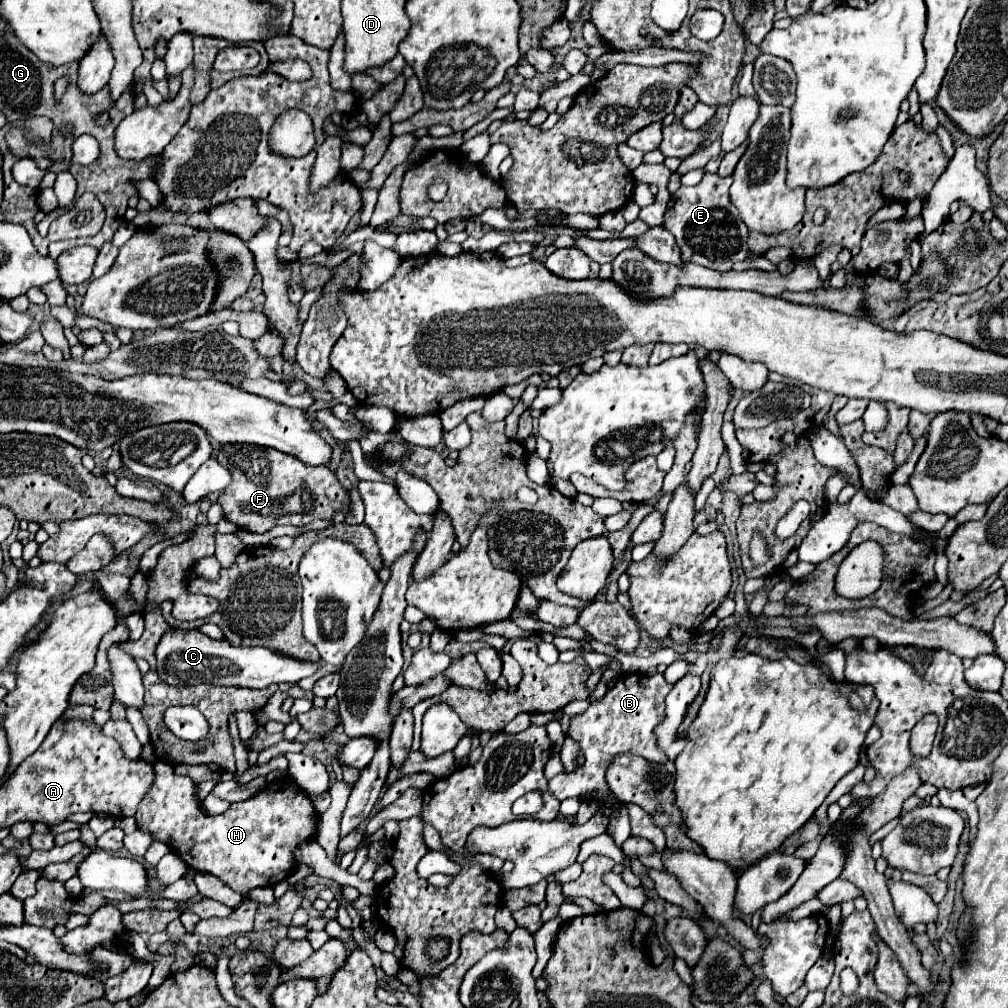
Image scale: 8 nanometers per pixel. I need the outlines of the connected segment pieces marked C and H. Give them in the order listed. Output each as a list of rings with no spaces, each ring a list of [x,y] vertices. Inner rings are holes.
[[[168,629],[156,647],[156,671],[158,677],[176,687],[192,687],[198,683],[210,685],[236,685],[250,689],[264,689],[272,683],[298,683],[300,679],[318,671],[318,663],[294,661],[292,657],[274,653],[264,647],[232,647],[226,641],[216,641],[200,633],[198,629]]]
[[[164,761],[154,763],[154,783],[138,805],[134,817],[140,831],[148,831],[154,841],[172,845],[174,853],[178,853],[178,857],[190,869],[218,877],[240,895],[246,895],[250,889],[256,887],[274,887],[276,883],[284,881],[294,871],[294,849],[298,841],[312,839],[316,835],[318,821],[308,795],[290,777],[280,777],[278,781],[268,783],[266,789],[258,793],[258,797],[242,803],[232,803],[230,809],[222,815],[208,815],[198,801],[198,787],[194,785],[194,781],[190,777],[176,775],[172,765]]]

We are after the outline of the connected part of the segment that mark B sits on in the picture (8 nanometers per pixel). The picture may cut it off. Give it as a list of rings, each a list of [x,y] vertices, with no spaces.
[[[638,673],[624,675],[618,679],[616,687],[608,691],[604,699],[600,699],[598,703],[592,703],[586,713],[572,717],[568,735],[584,751],[586,763],[584,767],[576,769],[570,775],[560,773],[554,779],[550,779],[548,791],[560,801],[570,797],[588,799],[593,794],[592,791],[598,791],[598,795],[602,797],[606,795],[612,797],[612,793],[608,791],[606,779],[604,779],[604,769],[612,761],[614,755],[634,753],[650,761],[666,761],[666,753],[660,749],[654,729],[664,719],[664,699],[670,693],[670,689],[672,685],[664,679],[662,673],[656,673],[652,677],[638,675]]]

